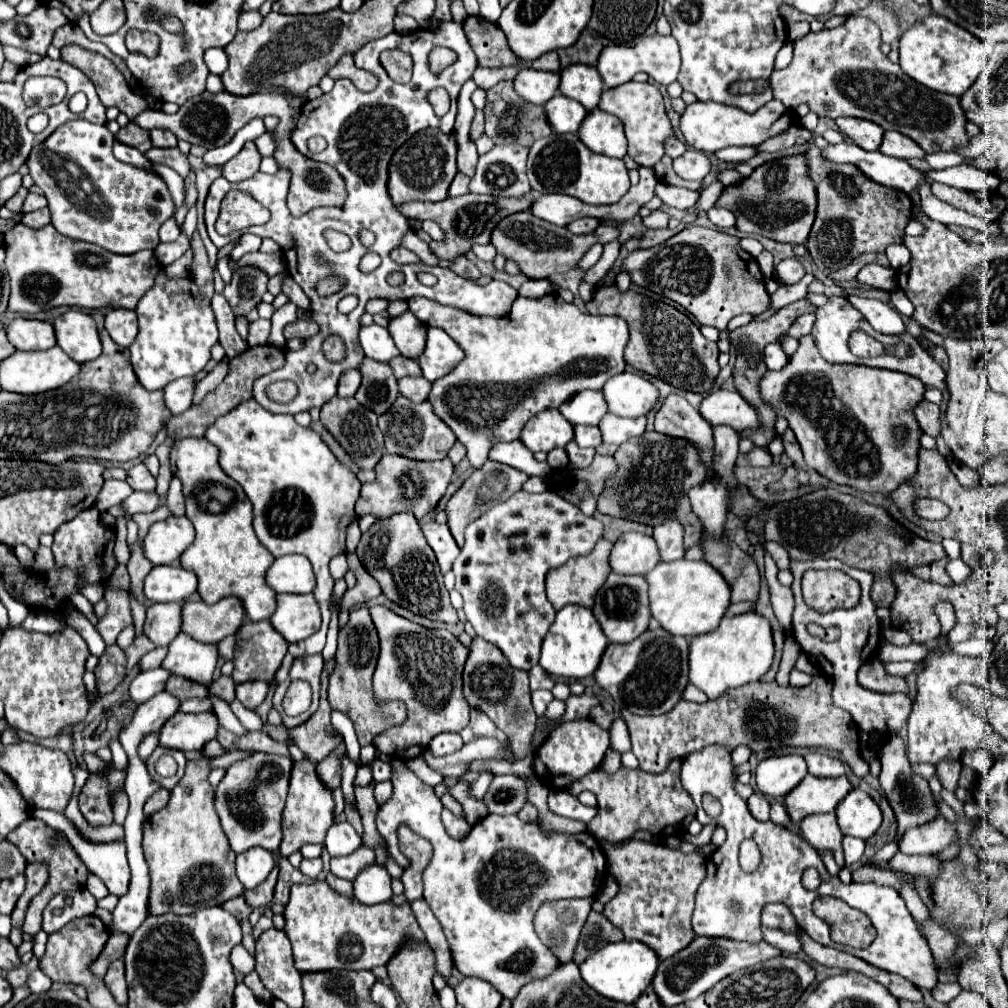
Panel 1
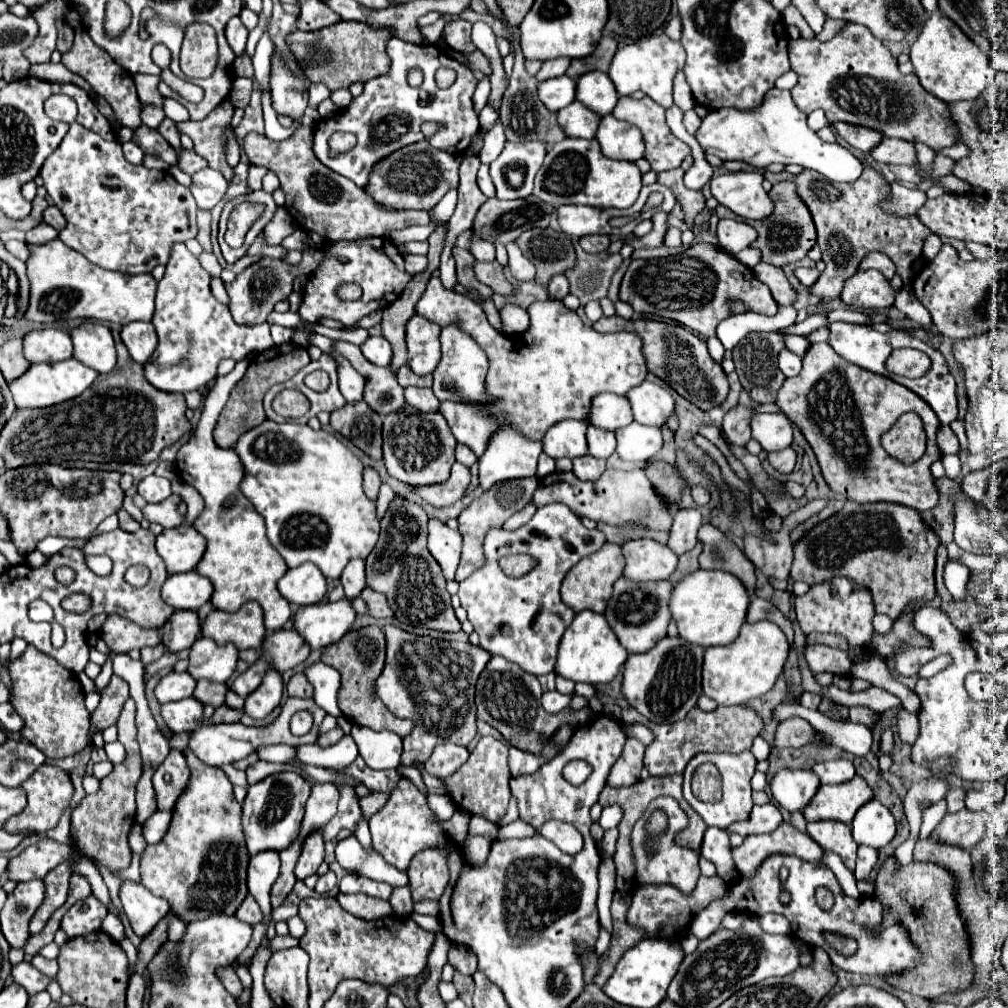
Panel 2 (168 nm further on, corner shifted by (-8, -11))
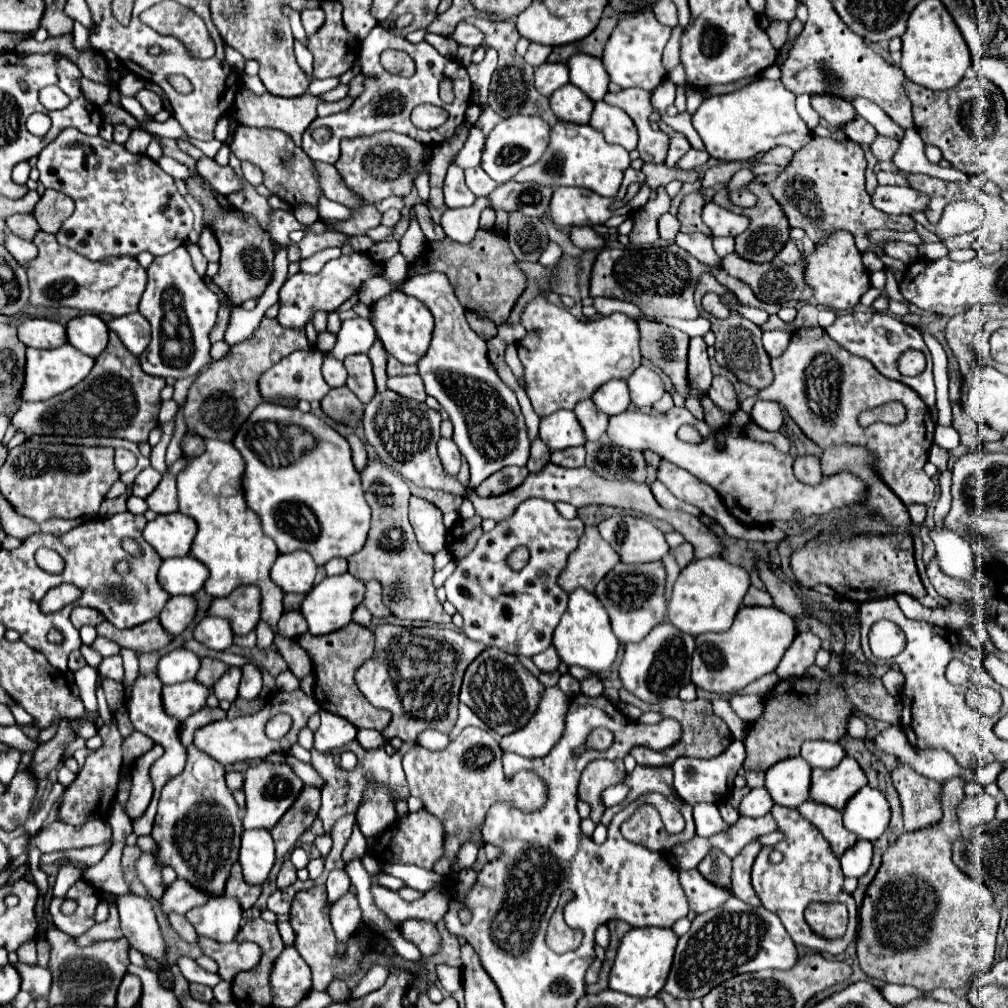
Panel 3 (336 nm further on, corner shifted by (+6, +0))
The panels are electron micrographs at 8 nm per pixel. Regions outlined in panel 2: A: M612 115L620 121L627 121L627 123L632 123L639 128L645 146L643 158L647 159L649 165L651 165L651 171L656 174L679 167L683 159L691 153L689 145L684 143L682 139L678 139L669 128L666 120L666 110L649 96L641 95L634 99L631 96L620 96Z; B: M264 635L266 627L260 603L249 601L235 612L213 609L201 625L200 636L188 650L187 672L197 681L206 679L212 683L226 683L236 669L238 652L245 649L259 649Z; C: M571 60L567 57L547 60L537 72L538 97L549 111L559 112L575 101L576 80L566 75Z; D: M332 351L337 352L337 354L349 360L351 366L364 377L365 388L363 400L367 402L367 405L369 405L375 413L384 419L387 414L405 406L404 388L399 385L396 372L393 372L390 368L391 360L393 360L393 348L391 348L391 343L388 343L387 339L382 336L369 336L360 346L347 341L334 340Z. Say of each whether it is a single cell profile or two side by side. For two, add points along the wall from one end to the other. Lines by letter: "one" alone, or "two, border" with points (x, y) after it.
A: one
B: two, border (200, 636), (207, 636), (219, 645), (230, 642), (238, 651)
C: two, border (565, 75), (561, 74), (538, 82)
D: two, border (360, 346), (360, 352), (370, 362), (379, 366), (389, 367)

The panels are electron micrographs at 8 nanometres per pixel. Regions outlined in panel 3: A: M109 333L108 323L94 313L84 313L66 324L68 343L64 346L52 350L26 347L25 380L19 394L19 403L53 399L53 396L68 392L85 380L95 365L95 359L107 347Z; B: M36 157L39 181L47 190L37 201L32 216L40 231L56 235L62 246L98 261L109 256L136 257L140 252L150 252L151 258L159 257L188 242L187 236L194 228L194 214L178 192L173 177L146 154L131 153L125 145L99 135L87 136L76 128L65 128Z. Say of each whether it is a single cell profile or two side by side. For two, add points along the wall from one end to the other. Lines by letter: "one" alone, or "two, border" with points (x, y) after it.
A: two, border (68, 343), (81, 351), (94, 359)
B: two, border (47, 189), (52, 188), (64, 193), (73, 203), (72, 211), (62, 222), (56, 235)

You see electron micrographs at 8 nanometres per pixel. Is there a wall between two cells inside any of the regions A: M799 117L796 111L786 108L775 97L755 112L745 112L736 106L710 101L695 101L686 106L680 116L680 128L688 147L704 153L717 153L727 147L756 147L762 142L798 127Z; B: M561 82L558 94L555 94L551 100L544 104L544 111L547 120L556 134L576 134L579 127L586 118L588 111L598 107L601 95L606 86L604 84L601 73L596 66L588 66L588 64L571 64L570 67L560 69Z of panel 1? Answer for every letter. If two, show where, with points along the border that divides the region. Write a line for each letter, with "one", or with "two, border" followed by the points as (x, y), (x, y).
A: one
B: two, border (558, 93), (571, 97), (588, 110)

